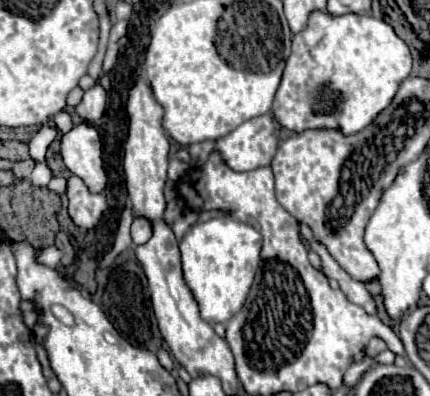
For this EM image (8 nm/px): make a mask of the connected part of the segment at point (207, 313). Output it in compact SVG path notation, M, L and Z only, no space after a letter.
M216 217L204 223L196 223L180 241L182 253L182 271L184 279L200 305L200 315L208 323L226 323L232 315L242 309L254 273L260 263L262 235L230 217Z

